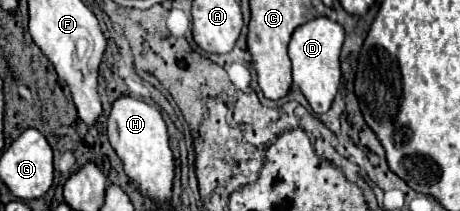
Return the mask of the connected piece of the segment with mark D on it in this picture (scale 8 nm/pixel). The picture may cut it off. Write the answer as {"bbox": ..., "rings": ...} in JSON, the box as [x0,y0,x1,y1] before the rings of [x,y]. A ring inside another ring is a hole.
{"bbox":[288,17,344,113],"rings":[[[316,17],[292,33],[288,55],[292,61],[294,83],[304,93],[308,105],[314,113],[326,113],[334,101],[334,95],[340,85],[340,49],[344,43],[344,29],[340,23],[330,21],[328,17]]]}

